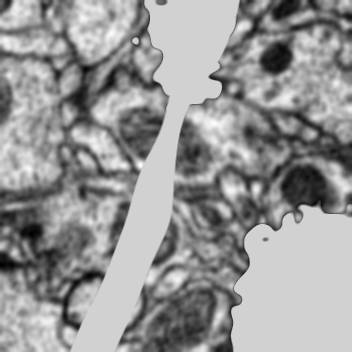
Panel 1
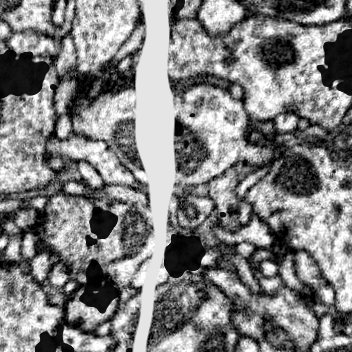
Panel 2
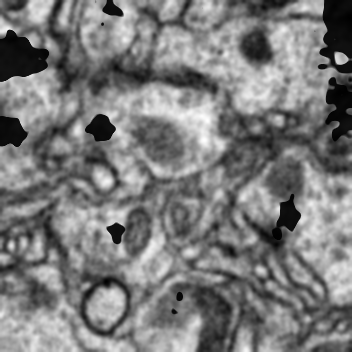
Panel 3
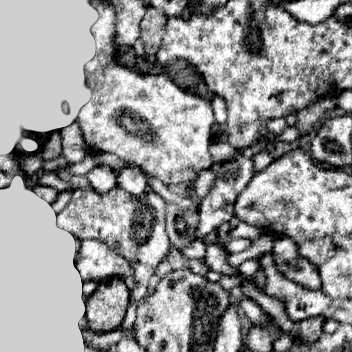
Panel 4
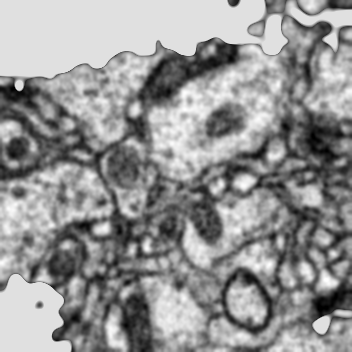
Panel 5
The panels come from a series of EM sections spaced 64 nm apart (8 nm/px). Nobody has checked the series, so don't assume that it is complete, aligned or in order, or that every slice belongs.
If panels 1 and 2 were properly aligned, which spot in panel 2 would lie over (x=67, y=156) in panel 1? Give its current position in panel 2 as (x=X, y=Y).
(x=68, y=165)

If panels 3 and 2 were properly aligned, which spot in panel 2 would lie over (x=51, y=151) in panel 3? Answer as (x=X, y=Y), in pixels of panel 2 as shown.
(x=39, y=152)

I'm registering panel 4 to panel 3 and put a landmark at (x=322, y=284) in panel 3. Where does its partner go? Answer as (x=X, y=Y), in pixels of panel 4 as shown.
(x=318, y=280)

